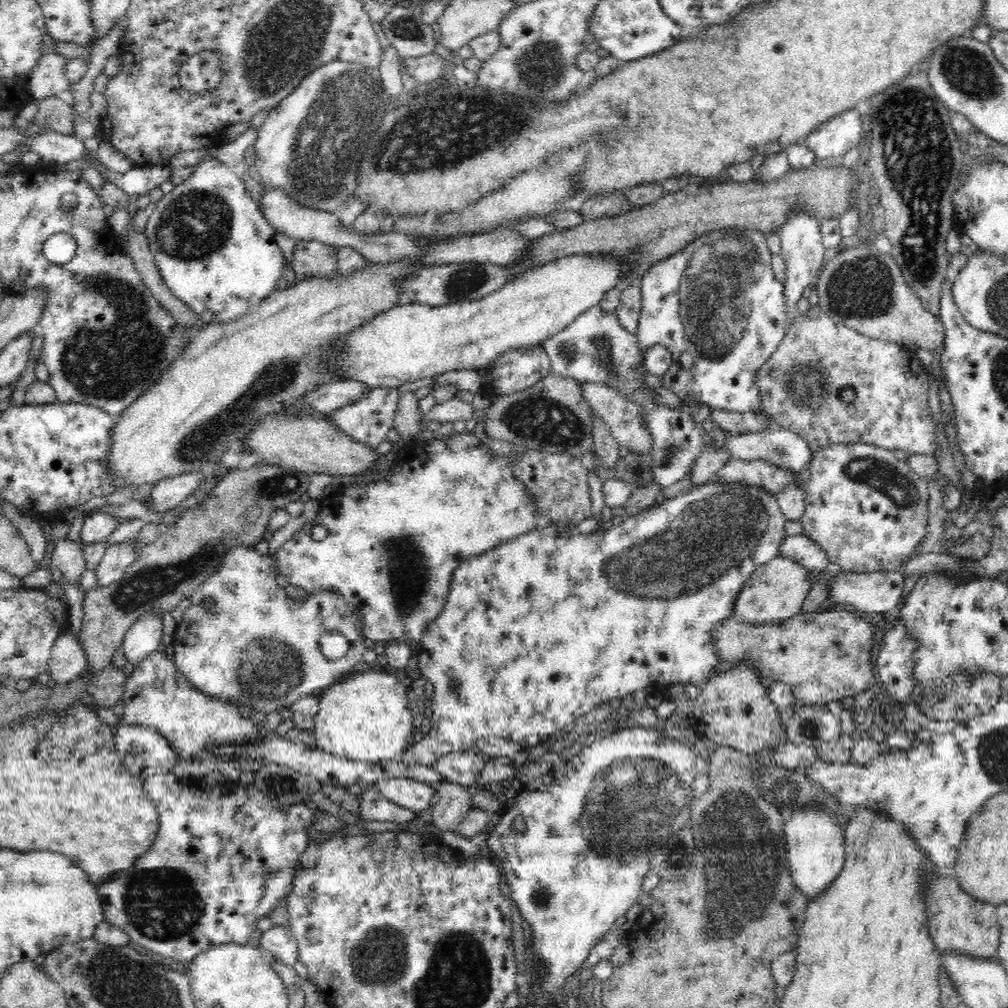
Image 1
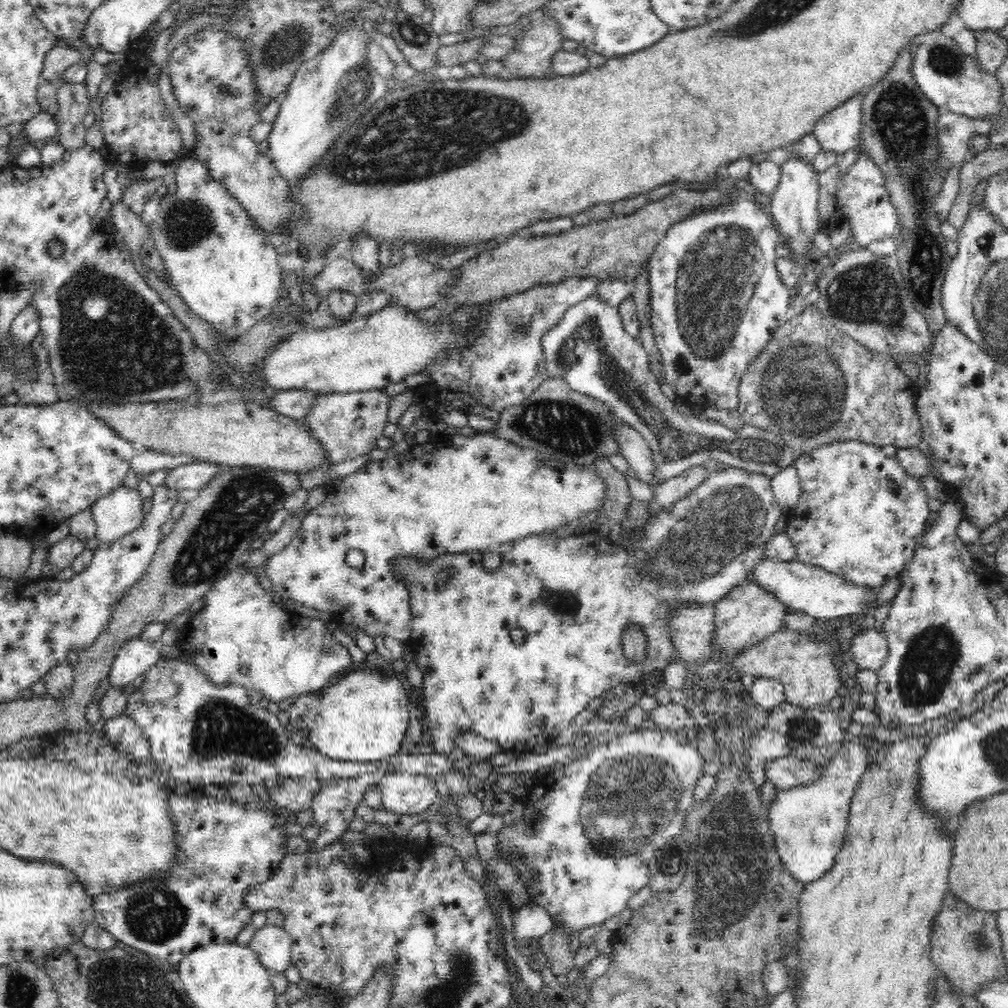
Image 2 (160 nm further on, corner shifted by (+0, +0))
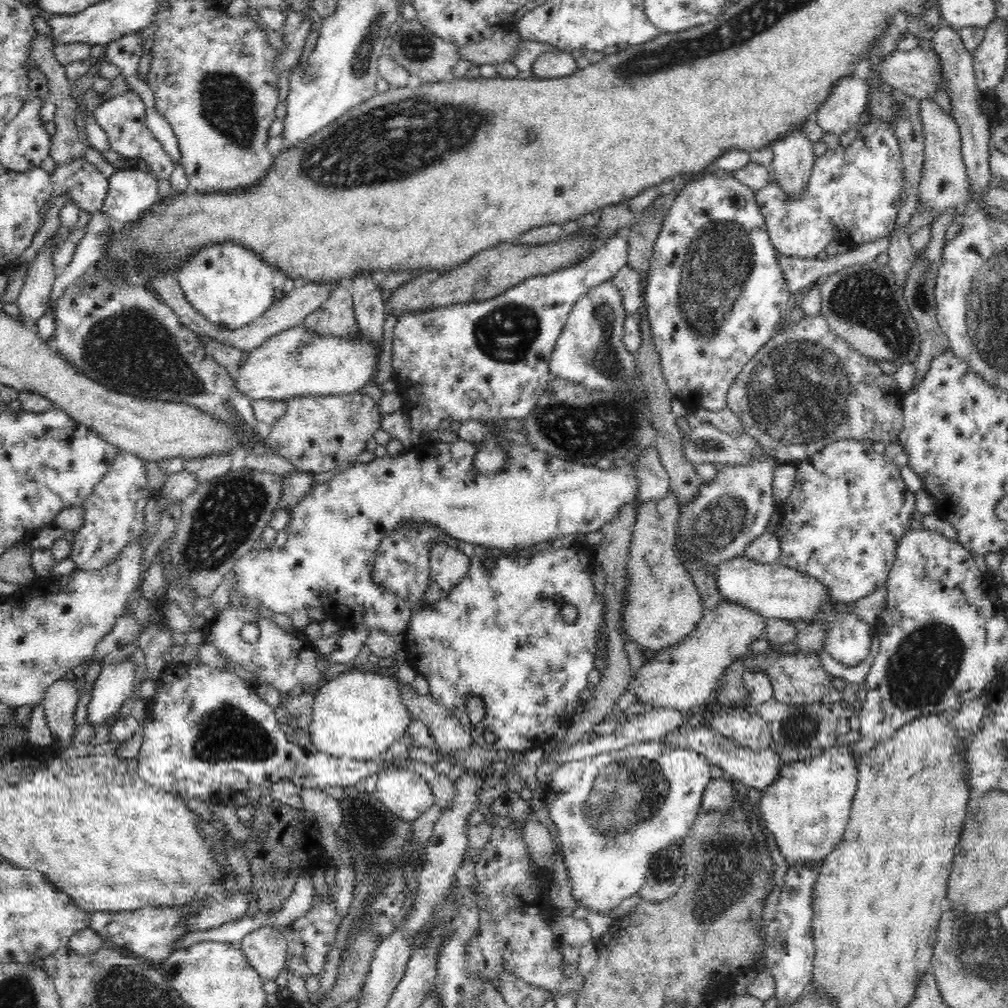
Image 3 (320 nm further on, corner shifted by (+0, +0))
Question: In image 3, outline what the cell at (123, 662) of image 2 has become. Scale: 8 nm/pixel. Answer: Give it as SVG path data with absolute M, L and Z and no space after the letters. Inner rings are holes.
M131 660L101 668L87 705L87 724L96 729L117 720L116 712L133 694L136 669Z

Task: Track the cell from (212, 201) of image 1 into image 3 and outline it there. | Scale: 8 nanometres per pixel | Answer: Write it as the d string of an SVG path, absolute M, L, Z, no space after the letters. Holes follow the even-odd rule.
M219 242L189 257L176 272L177 281L192 307L212 324L226 330L247 327L275 303L275 272L254 251L234 242Z

